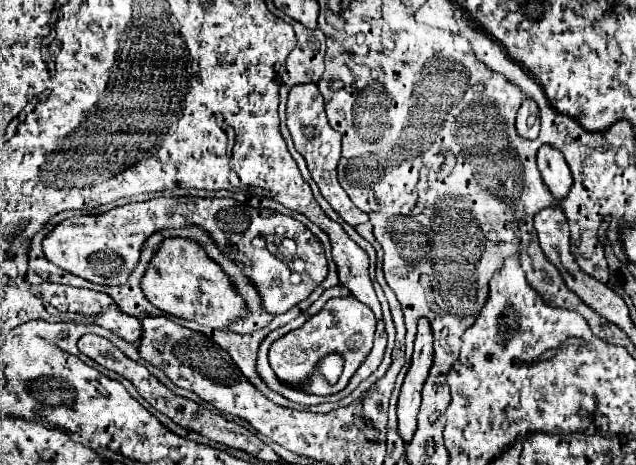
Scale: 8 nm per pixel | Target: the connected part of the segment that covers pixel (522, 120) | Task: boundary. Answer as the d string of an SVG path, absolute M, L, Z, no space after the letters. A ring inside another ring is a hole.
M525 99L523 105L517 111L517 121L515 121L517 133L523 139L535 139L539 135L539 109L537 103L531 99Z

